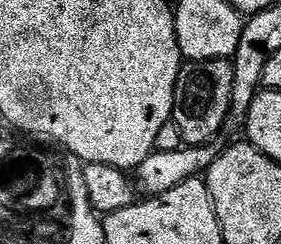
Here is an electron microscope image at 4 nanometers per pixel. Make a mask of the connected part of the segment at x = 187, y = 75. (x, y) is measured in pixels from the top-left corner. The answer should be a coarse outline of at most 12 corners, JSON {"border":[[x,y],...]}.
{"border":[[229,60],[182,63],[172,123],[186,145],[216,141],[233,89]]}

